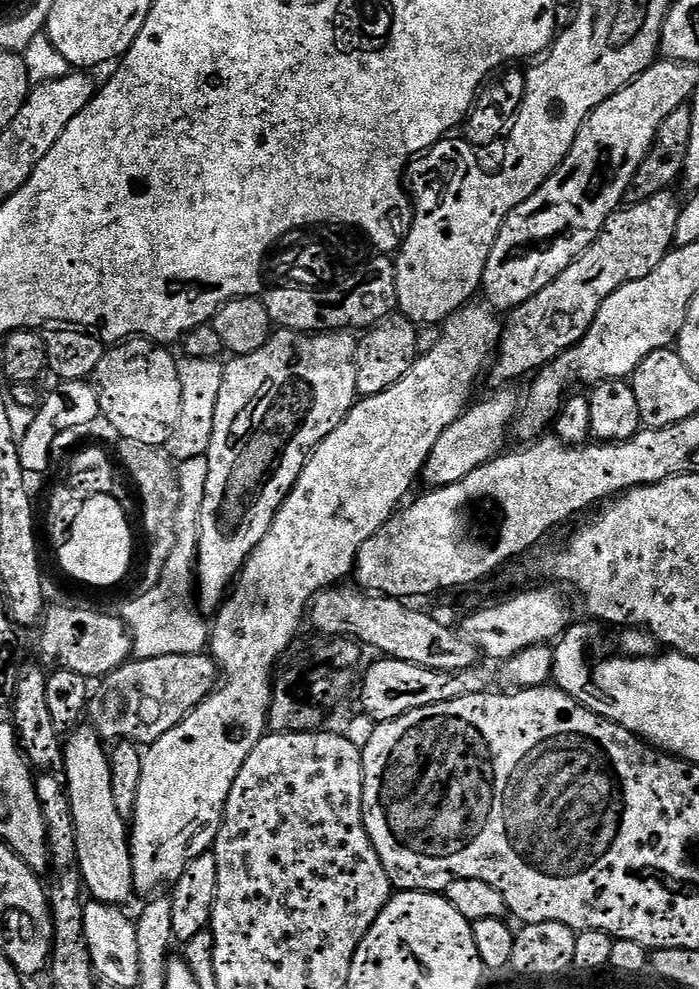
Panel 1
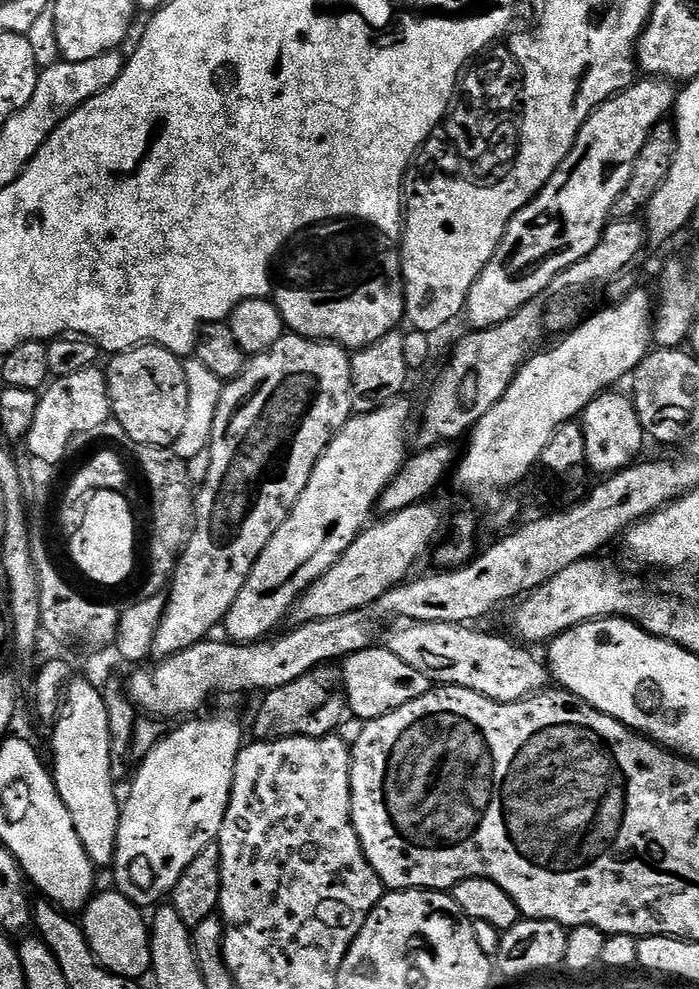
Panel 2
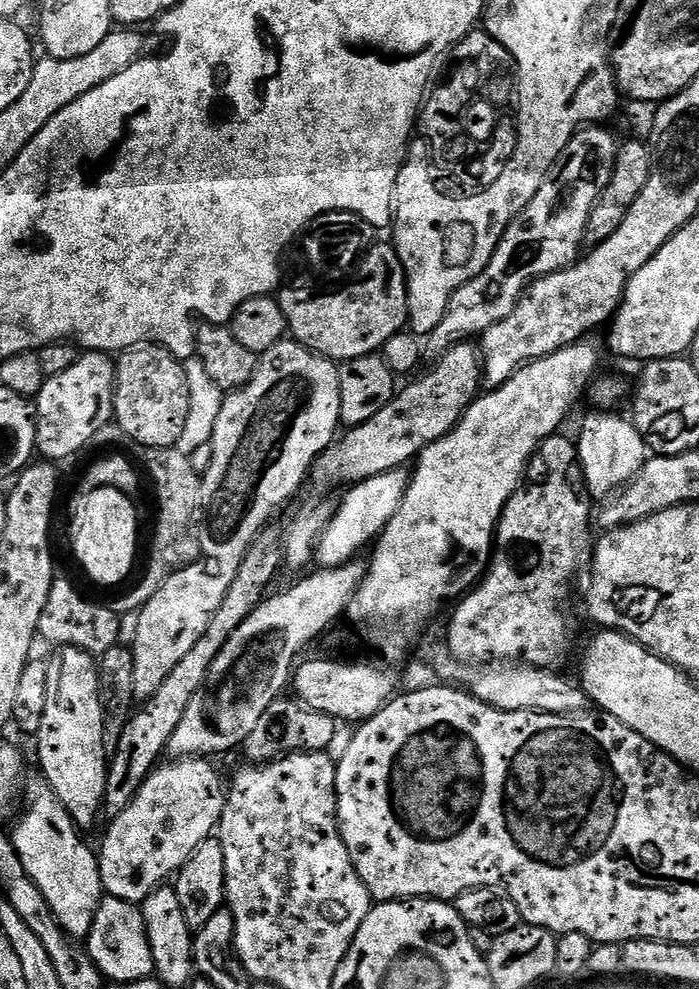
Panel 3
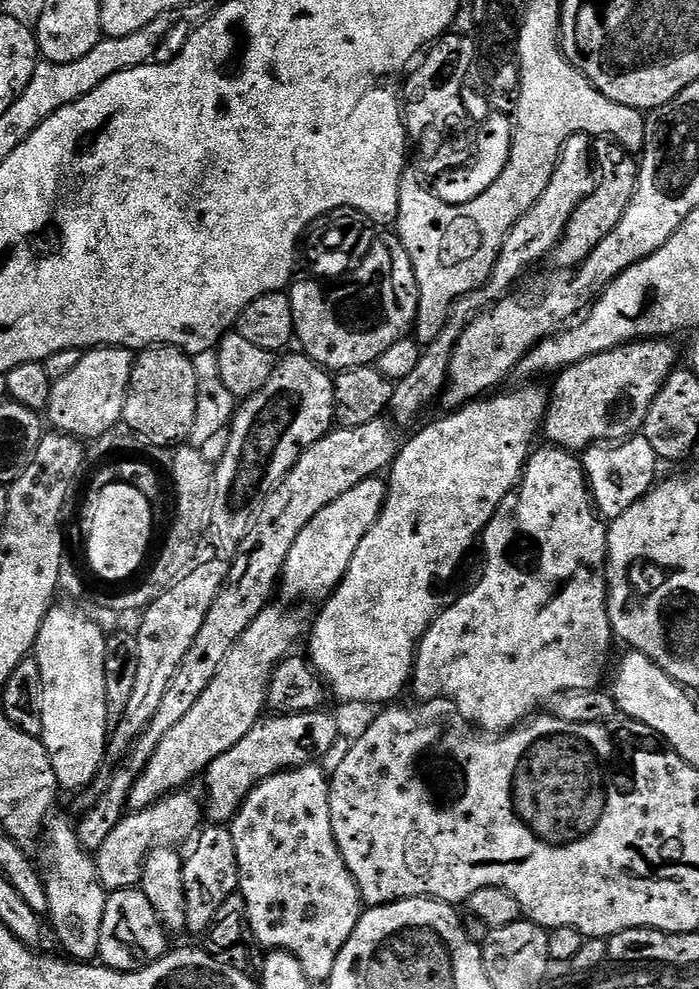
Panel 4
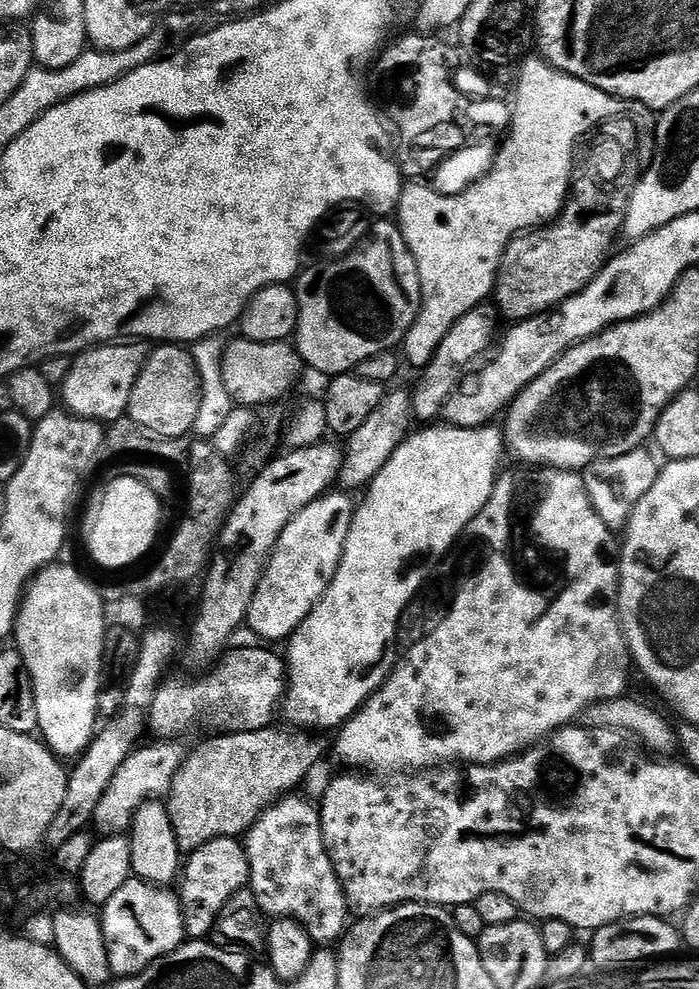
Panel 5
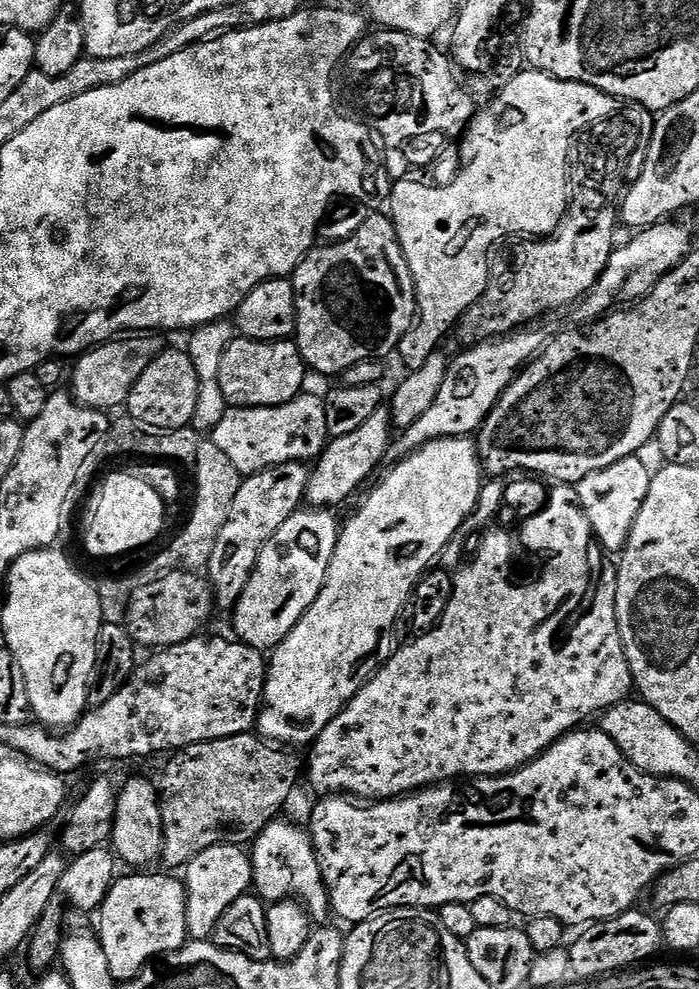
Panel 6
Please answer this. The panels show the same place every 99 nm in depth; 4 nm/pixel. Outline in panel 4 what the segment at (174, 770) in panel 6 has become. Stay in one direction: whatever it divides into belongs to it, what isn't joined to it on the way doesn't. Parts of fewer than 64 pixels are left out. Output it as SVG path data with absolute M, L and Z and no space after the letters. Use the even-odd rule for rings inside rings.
M328 710L299 712L293 716L268 714L259 724L253 726L250 734L238 742L226 754L214 758L208 771L203 773L204 796L202 808L213 825L227 825L236 816L244 800L266 778L276 772L289 772L292 768L301 768L307 764L323 761L326 750L342 734L342 728Z

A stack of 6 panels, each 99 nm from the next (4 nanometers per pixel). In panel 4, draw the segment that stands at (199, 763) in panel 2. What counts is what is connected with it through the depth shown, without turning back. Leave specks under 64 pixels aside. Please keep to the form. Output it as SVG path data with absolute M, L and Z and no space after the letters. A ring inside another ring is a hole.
M188 790L173 792L149 808L143 808L141 812L125 815L124 820L118 822L118 826L114 826L110 838L106 838L102 850L94 853L100 883L112 892L120 892L124 888L136 888L142 878L146 858L152 850L180 846L183 840L191 841L201 831L200 816L202 820L201 801L197 797L195 800Z

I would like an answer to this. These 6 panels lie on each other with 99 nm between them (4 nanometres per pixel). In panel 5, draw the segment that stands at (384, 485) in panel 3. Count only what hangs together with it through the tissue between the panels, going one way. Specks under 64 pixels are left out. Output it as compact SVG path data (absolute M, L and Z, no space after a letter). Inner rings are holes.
M329 491L310 502L310 506L299 512L278 538L268 565L264 568L262 582L250 604L246 621L247 627L252 627L264 639L261 641L287 641L326 594L342 562L346 534L350 534L352 517L358 509L354 500L352 504L347 491L336 491Z

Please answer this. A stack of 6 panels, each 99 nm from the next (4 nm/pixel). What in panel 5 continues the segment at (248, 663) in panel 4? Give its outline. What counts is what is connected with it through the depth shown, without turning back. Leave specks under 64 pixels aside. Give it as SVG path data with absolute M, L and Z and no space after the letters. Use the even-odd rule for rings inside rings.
M172 738L156 743L160 744L145 743L137 747L130 758L118 766L118 774L114 774L110 786L106 786L106 794L102 794L102 802L98 802L94 821L95 831L101 837L125 835L144 804L160 802L167 797L186 757L186 749Z

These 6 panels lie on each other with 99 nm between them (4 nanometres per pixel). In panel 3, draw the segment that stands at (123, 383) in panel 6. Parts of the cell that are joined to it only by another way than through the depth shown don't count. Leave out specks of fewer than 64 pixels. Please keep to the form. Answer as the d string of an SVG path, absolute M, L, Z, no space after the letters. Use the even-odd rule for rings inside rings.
M85 351L62 374L54 374L45 379L42 390L34 398L36 406L36 450L45 461L61 462L67 456L88 448L92 443L94 434L102 427L113 423L116 411L116 365L111 355L103 352Z

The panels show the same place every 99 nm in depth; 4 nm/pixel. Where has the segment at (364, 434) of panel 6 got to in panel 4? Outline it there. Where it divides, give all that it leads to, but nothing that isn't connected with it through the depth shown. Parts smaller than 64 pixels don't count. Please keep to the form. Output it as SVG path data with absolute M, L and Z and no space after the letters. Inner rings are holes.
M586 135L572 136L568 139L566 146L560 151L560 161L556 163L556 169L542 198L538 198L538 202L534 202L532 209L513 226L510 234L504 240L492 277L485 282L483 288L477 288L475 292L461 296L453 304L452 315L448 317L442 334L438 334L438 338L434 338L434 342L430 342L421 351L418 367L406 378L395 381L388 412L397 425L403 426L403 424L410 423L431 400L439 401L441 399L444 386L448 382L450 358L468 323L496 301L505 299L511 293L508 291L511 290L512 283L535 260L540 260L543 256L544 259L551 257L556 243L564 237L564 231L568 228L574 210L578 210L580 203L587 196L592 195L598 183L597 177L595 175L592 177L592 152L588 149L588 143L590 140Z

